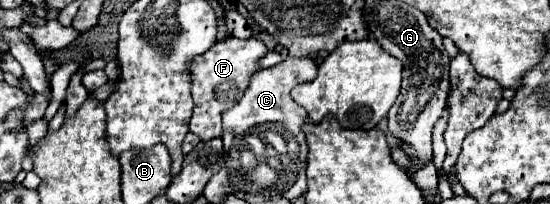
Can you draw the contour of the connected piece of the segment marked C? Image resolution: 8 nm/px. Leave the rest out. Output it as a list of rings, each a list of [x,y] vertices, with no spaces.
[[[287,58],[281,64],[277,64],[275,68],[255,72],[251,78],[251,84],[245,90],[239,104],[235,108],[223,112],[223,144],[225,144],[225,148],[233,148],[233,140],[237,136],[243,136],[253,126],[267,124],[267,122],[281,122],[281,124],[285,124],[285,128],[289,128],[289,132],[295,136],[295,140],[305,150],[305,144],[303,144],[305,136],[301,132],[301,124],[307,120],[307,112],[291,98],[291,90],[297,84],[315,80],[315,76],[317,76],[317,64],[311,58]]]

